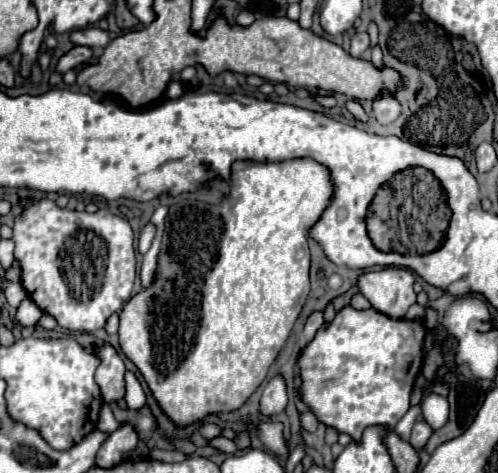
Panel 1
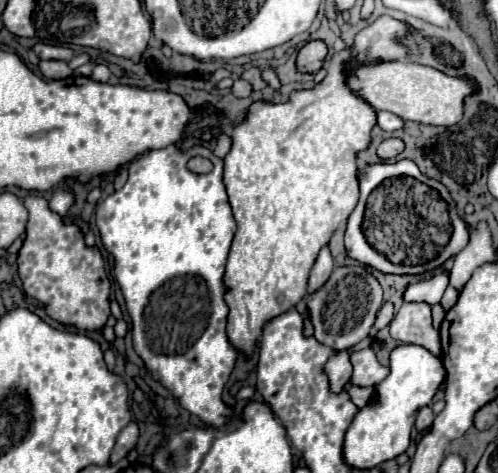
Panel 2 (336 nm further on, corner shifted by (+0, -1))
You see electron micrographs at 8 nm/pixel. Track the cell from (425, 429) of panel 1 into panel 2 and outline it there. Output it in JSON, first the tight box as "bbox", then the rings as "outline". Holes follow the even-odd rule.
{"bbox":[416,406,434,432],"outline":[[[424,406],[424,408],[418,412],[418,416],[416,416],[416,430],[418,430],[418,432],[426,430],[426,428],[432,424],[432,420],[434,420],[434,414],[432,414],[430,406]]]}

